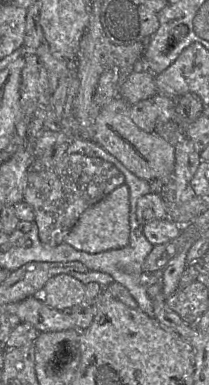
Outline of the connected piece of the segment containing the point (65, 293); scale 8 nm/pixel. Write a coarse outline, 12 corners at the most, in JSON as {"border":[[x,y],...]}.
{"border":[[69,274],[47,281],[40,297],[64,311],[82,302],[85,286]]}

